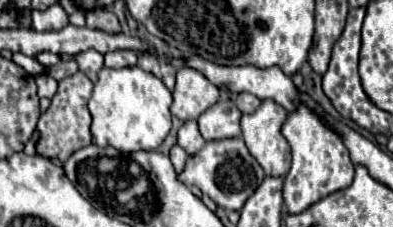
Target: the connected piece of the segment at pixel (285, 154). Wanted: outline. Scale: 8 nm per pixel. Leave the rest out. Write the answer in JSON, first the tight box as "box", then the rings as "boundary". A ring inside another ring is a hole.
{"box":[242,100,290,176],"boundary":[[[264,100],[252,114],[242,116],[242,138],[248,152],[268,176],[286,176],[290,170],[290,146],[280,128],[288,112],[274,100]]]}

